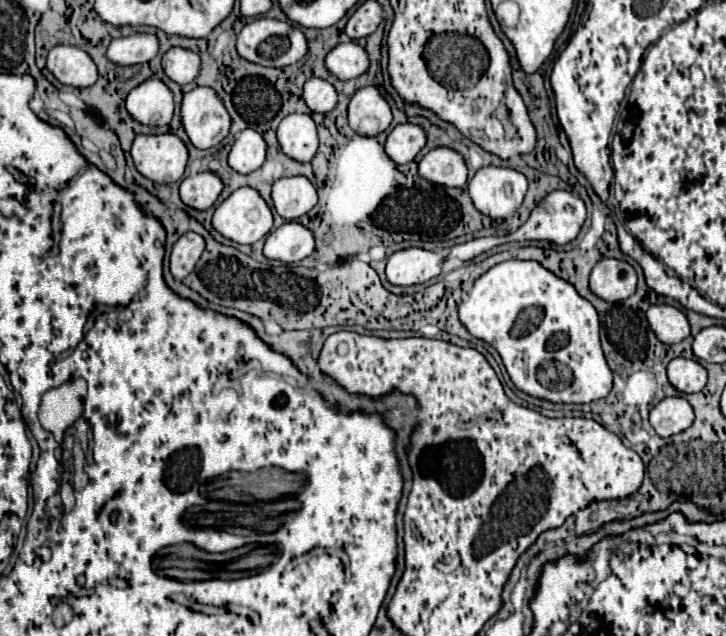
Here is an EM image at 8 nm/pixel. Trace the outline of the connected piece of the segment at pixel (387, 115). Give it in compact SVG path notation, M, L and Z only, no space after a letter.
M375 86L357 90L347 106L349 126L361 136L377 136L391 124L391 108Z

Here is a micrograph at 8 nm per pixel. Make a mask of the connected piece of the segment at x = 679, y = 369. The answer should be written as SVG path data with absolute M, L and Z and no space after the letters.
M673 358L667 366L667 378L679 392L691 394L703 390L703 386L707 384L707 370L695 360Z

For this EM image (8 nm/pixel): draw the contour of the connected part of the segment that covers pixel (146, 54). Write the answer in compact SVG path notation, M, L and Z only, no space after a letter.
M131 34L111 40L107 48L107 60L119 66L135 66L149 62L159 52L159 42L153 34Z

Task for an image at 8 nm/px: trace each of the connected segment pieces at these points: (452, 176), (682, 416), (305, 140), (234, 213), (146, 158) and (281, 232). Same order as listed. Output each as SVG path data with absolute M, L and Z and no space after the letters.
M435 148L427 152L421 158L417 172L423 180L449 188L461 188L467 182L465 160L451 148Z
M663 398L649 412L649 422L661 438L675 436L677 430L687 430L693 420L693 408L685 398Z
M289 114L277 126L281 152L297 162L311 162L319 148L315 122L307 114Z
M239 188L213 214L213 230L237 244L255 244L273 226L271 208L253 188Z
M139 134L131 156L141 176L157 184L171 184L181 180L189 154L175 134Z
M285 222L267 236L263 256L269 260L291 264L307 258L313 252L313 246L313 234L305 226L297 222Z

